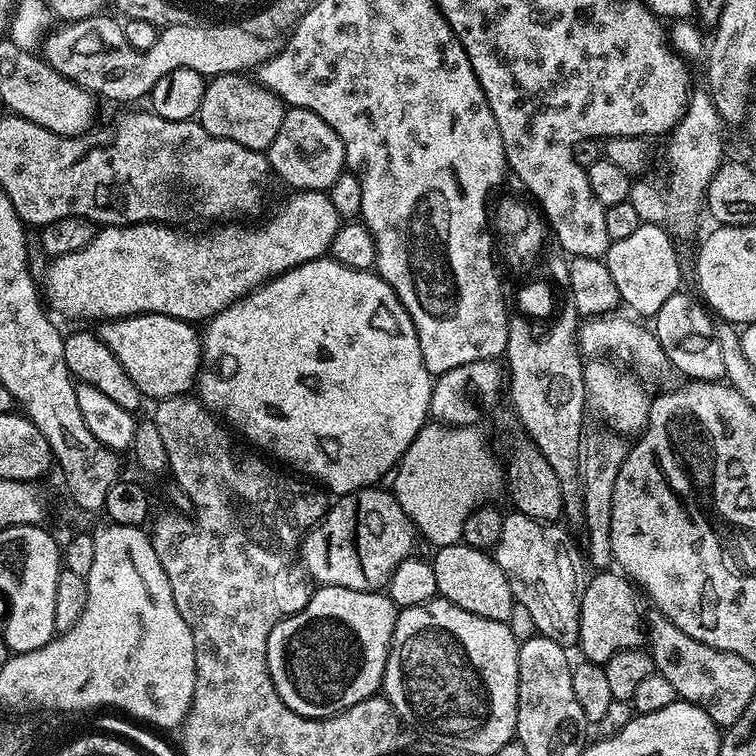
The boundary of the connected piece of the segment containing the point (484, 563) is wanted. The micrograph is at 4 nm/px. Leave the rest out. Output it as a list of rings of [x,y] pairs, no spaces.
[[[463,542],[436,548],[434,554],[436,557],[431,557],[430,563],[439,599],[448,600],[458,606],[458,610],[478,614],[478,618],[490,618],[494,622],[511,621],[512,611],[517,611],[518,605],[495,555]]]

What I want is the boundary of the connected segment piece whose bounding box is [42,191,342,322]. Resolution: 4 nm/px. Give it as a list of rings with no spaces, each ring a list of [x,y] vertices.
[[[297,191],[294,196],[296,197],[273,220],[268,221],[261,228],[256,228],[253,232],[222,232],[216,240],[191,240],[188,234],[167,224],[122,224],[101,227],[97,231],[96,237],[86,246],[82,246],[82,250],[74,250],[74,254],[57,256],[49,263],[52,265],[48,268],[48,277],[45,278],[44,284],[42,280],[43,299],[53,313],[65,312],[68,316],[81,316],[84,320],[96,320],[95,322],[121,320],[124,316],[140,316],[144,312],[157,312],[158,314],[166,314],[170,318],[189,322],[197,322],[196,320],[207,322],[261,284],[268,283],[275,276],[280,276],[283,272],[290,271],[291,268],[297,268],[311,260],[319,260],[331,249],[334,236],[342,223],[338,210],[334,210],[331,195],[327,191]]]

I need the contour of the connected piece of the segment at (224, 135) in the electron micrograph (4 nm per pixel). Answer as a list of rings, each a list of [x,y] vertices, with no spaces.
[[[235,72],[211,77],[204,86],[198,119],[214,138],[229,139],[230,142],[263,153],[270,148],[278,134],[286,105],[269,88],[263,88],[255,79],[247,80],[246,77]]]

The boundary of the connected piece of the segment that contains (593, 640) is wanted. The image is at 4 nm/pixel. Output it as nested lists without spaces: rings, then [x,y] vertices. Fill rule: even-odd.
[[[602,570],[596,574],[596,577],[589,579],[584,585],[584,593],[582,594],[582,610],[580,611],[580,617],[578,618],[578,649],[585,661],[589,664],[605,664],[611,656],[618,654],[622,650],[627,648],[639,648],[642,644],[642,636],[640,640],[640,604],[636,601],[636,595],[638,595],[637,589],[633,587],[627,576],[621,574],[619,571],[612,572],[613,570]]]

